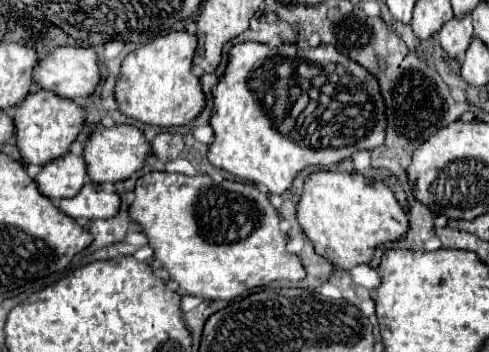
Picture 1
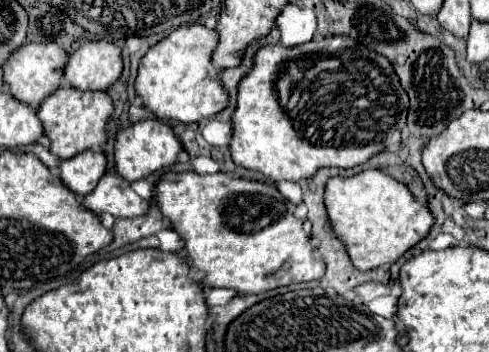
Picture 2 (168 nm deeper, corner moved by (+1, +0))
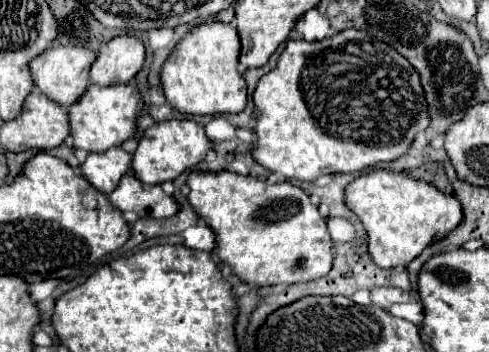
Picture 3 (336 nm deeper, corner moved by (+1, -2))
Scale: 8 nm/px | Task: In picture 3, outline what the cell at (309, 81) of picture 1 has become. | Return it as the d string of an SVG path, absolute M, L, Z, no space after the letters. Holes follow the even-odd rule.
M342 30L332 38L324 38L320 42L304 42L304 40L290 40L284 48L284 52L278 58L278 64L272 72L268 72L266 76L260 78L260 82L256 84L256 90L252 94L254 100L254 114L256 114L256 142L252 146L252 158L256 164L264 166L270 172L278 172L282 174L286 180L296 178L296 180L304 180L304 182L312 182L318 176L324 174L334 174L334 172L344 172L344 174L352 174L352 172L360 172L368 166L374 166L378 162L390 162L400 158L402 154L406 154L406 150L410 148L414 136L422 130L426 130L428 126L428 112L426 112L426 100L424 100L424 90L420 88L418 82L418 72L408 64L408 60L404 60L404 56L400 56L392 46L372 40L366 32L360 30Z

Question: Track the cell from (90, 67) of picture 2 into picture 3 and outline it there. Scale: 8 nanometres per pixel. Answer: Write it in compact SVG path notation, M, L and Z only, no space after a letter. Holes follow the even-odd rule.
M116 36L102 44L90 66L90 82L98 86L128 84L144 62L144 44L134 36Z

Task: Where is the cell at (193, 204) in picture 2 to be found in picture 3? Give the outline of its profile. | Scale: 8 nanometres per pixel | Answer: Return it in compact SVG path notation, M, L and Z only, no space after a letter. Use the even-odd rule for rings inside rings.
M192 172L188 176L188 202L192 210L204 220L214 236L214 254L226 264L234 276L244 284L276 286L276 284L298 284L322 278L332 268L332 238L326 232L326 218L318 214L318 208L310 202L308 194L288 182L266 184L254 176L240 176L234 172Z

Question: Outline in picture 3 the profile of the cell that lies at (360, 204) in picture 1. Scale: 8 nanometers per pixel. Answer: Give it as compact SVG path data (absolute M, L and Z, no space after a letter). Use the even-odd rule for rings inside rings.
M370 170L352 180L346 186L346 206L362 222L368 234L368 254L380 268L406 266L462 220L462 208L454 196L438 192L424 180L386 170Z

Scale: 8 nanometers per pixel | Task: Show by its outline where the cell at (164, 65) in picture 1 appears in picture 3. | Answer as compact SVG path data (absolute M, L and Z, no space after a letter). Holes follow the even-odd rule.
M222 22L198 24L174 46L166 58L160 84L166 96L166 102L180 114L236 114L242 112L248 102L246 82L238 70L236 56L240 52L240 42L236 28Z

